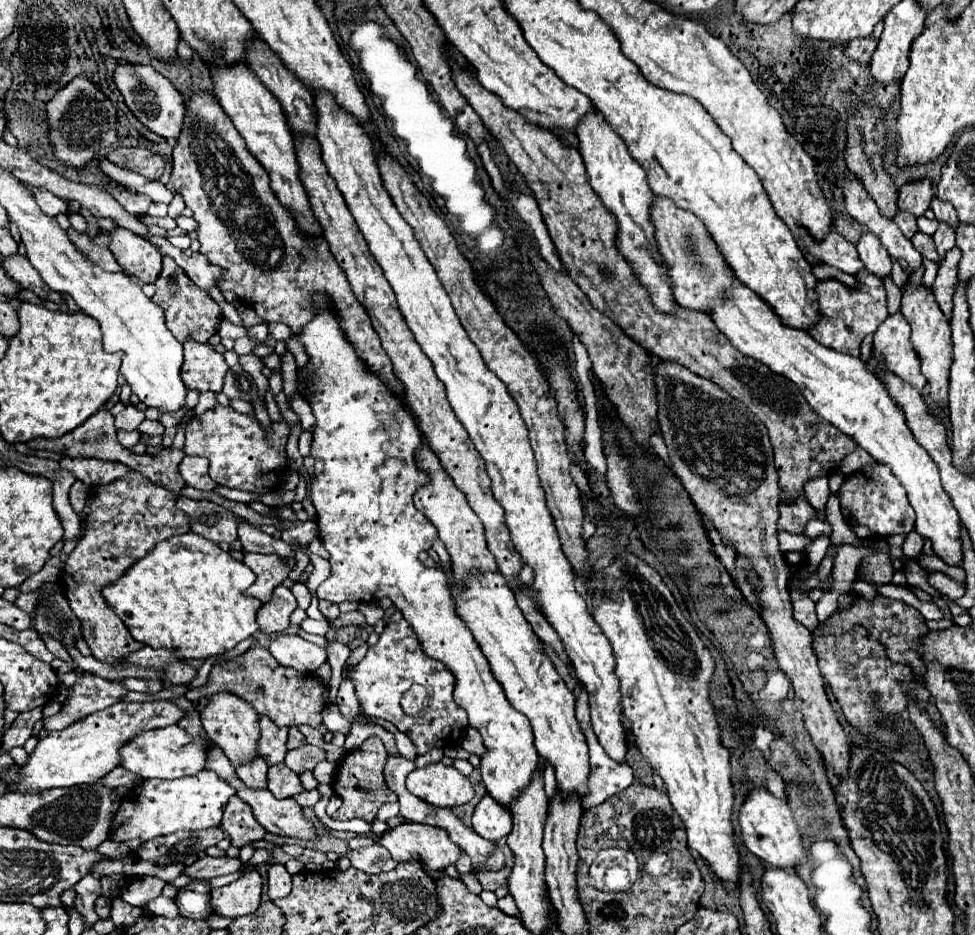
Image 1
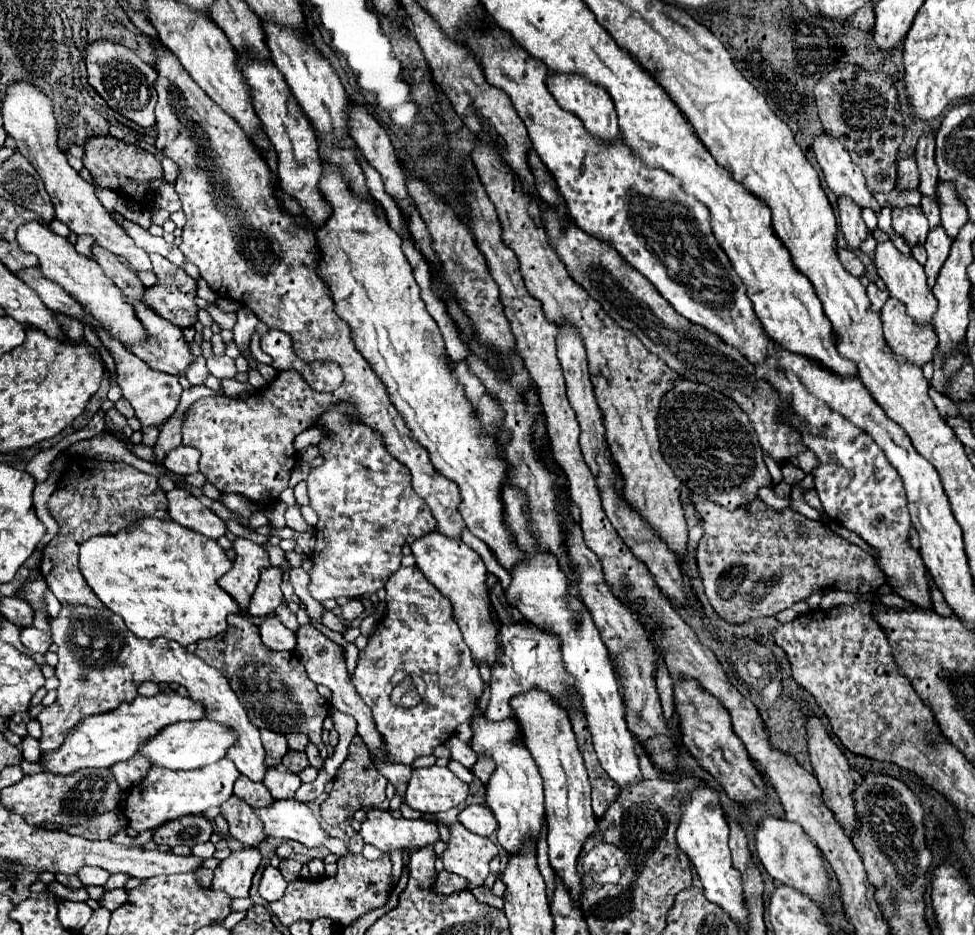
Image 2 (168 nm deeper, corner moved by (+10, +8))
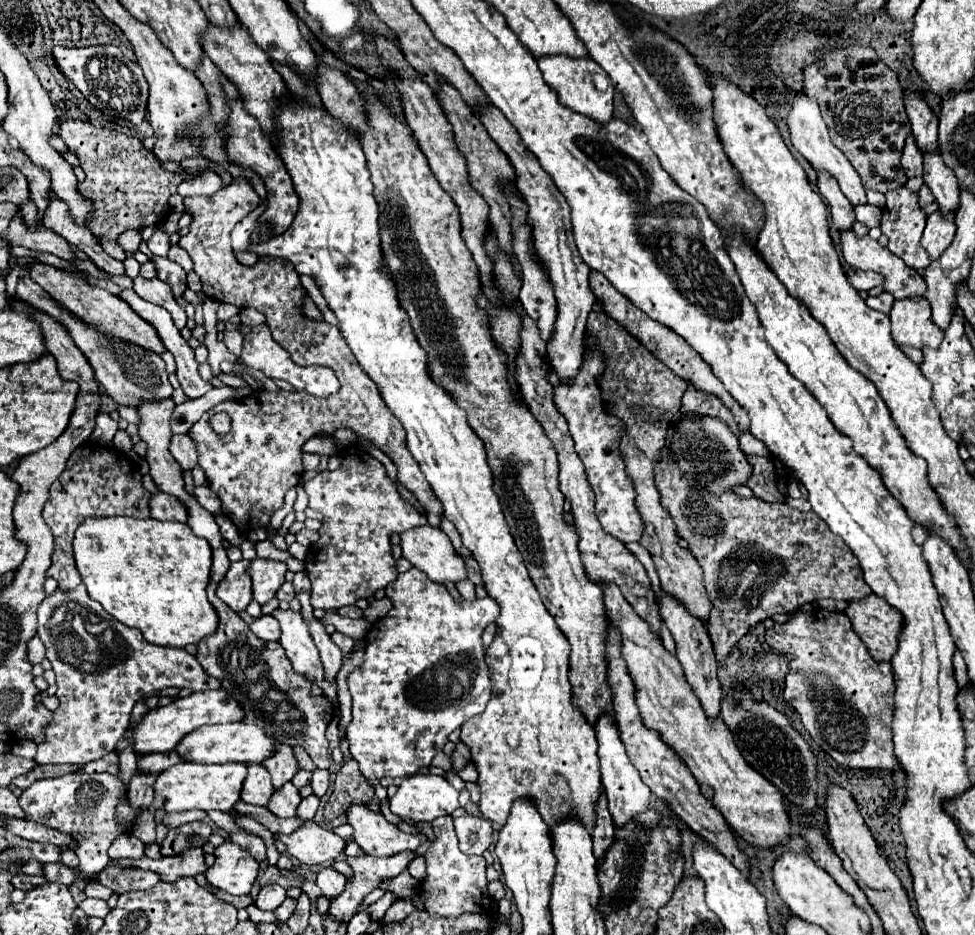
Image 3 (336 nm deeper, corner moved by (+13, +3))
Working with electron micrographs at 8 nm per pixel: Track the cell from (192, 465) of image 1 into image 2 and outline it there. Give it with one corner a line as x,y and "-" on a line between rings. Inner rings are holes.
185,445
173,449
163,461
163,465
169,471
173,471
177,475
183,475
183,477
197,473
199,471
197,463
199,463
199,451
193,449
193,447
185,447

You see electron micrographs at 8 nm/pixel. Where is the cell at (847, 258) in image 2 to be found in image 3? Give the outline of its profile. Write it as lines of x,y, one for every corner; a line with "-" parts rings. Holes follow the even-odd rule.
856,270
854,276
850,276
850,284
856,288
856,290
870,290
874,286
882,286
884,284
884,278
876,272
862,272
862,270

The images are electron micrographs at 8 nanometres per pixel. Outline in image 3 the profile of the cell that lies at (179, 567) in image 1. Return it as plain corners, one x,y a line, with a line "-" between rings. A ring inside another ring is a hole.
128,516
84,518
76,530
74,558
90,598
100,602
118,622
138,628
150,644
184,648
188,644
198,644
218,626
218,614
206,598
212,548
204,538
198,538
188,524
158,522
152,518
136,520

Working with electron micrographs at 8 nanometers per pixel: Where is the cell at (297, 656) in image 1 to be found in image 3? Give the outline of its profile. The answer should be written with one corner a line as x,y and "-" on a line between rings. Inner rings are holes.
260,616
250,624
250,630
262,640
278,640
280,628
272,616

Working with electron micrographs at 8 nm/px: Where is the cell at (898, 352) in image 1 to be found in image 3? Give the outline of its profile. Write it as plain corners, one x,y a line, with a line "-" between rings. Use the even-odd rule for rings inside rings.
924,296
896,300
890,312
890,322
892,338
898,346
908,344
914,348
936,348
944,338
944,332
932,322
932,308

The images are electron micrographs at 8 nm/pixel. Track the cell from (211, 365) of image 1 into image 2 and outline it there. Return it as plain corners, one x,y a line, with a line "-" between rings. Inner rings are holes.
133,301
133,305
137,307
137,317
151,333
149,343
145,343
145,347
133,347
133,353
149,367
179,377
195,361
183,331
171,321
159,317
141,301

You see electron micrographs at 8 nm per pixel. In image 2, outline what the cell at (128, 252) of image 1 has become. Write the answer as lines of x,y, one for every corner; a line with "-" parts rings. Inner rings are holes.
29,83
11,85
7,89
5,101
3,101
3,123
5,123
5,131
15,139
17,151
21,155
25,155
27,161
41,175
41,179
45,183
45,191
49,193
51,203
55,207
55,217
59,221
63,221
73,233
77,233
77,235
87,233
87,235
95,237
95,241
103,249
115,253
117,257
123,257
131,265
133,271
149,271
151,269
149,255
143,249
135,247
133,239
123,231
121,225
117,225
111,219
109,211
95,197
93,185
87,183
83,177
79,177
79,173
67,163
67,155
59,151
57,121
53,117
53,103
49,101
49,97
43,95
41,91
37,91

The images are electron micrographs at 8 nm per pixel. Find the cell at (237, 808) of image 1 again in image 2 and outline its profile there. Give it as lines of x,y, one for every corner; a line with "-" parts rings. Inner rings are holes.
231,795
221,805
221,815
229,823
231,837
239,839
241,843
257,845
257,843
261,843
265,839
261,819
257,819
253,809
243,799
239,799
237,795

